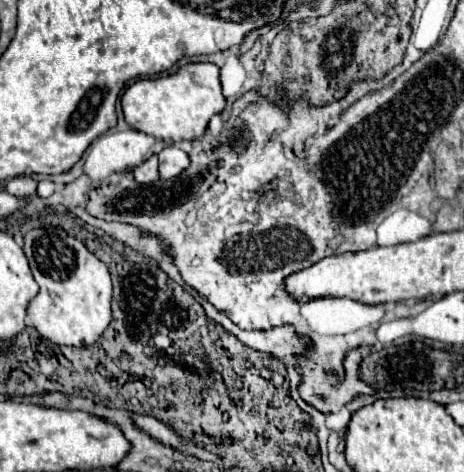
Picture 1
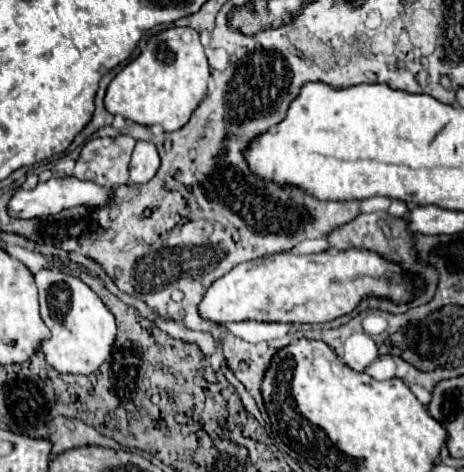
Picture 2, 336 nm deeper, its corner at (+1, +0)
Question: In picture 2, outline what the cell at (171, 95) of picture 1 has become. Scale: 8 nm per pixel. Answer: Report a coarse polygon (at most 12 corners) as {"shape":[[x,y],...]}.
{"shape":[[199,32],[153,34],[103,102],[173,132],[207,94]]}

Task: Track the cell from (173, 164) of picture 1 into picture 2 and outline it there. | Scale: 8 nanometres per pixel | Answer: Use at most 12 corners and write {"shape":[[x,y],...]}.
{"shape":[[137,142],[129,162],[135,184],[149,182],[159,170],[151,142]]}

